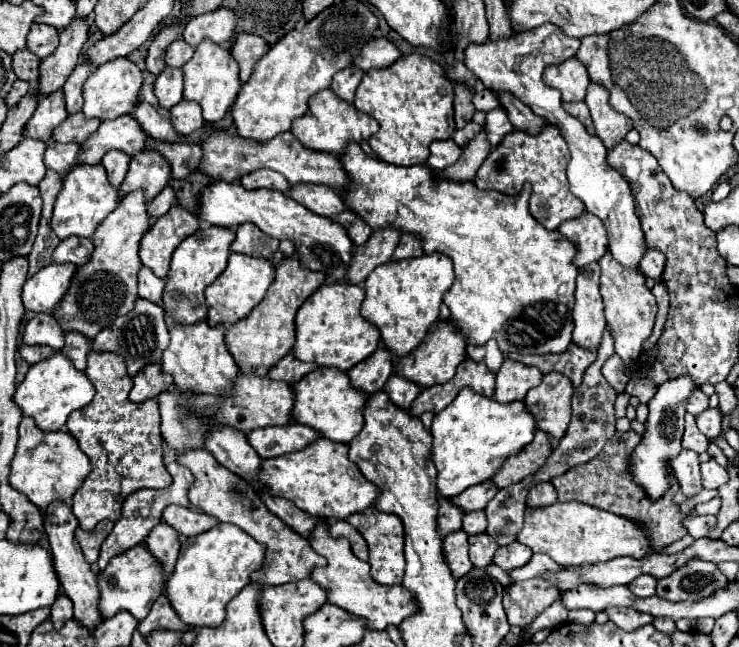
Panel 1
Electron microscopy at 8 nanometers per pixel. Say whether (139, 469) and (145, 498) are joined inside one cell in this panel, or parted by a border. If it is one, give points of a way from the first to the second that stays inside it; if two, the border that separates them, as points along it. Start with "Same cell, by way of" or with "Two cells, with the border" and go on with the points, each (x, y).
Two cells, with the border (115, 522), (121, 517), (121, 510), (128, 495), (132, 495), (132, 493), (140, 489), (165, 489), (172, 484), (172, 476), (167, 470), (167, 465)

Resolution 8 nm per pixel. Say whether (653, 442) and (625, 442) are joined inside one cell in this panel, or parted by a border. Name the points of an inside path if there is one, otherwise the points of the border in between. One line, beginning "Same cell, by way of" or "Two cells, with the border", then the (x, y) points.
Two cells, with the border (643, 435), (643, 441), (632, 453), (630, 465), (636, 483), (644, 489), (648, 497), (651, 497)

